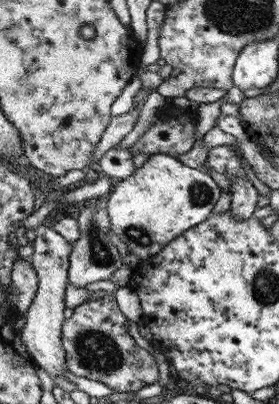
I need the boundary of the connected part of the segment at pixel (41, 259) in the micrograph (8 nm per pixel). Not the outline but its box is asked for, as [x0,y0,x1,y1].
[21,222,70,379]

